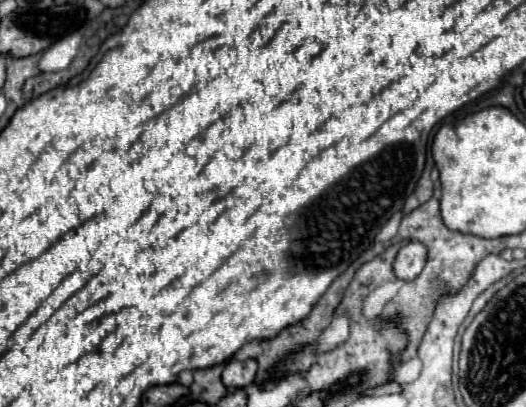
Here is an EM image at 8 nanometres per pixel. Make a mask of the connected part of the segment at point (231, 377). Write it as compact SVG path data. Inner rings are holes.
M245 359L245 361L231 361L223 369L223 383L227 389L245 389L249 383L255 381L257 373L257 361Z

